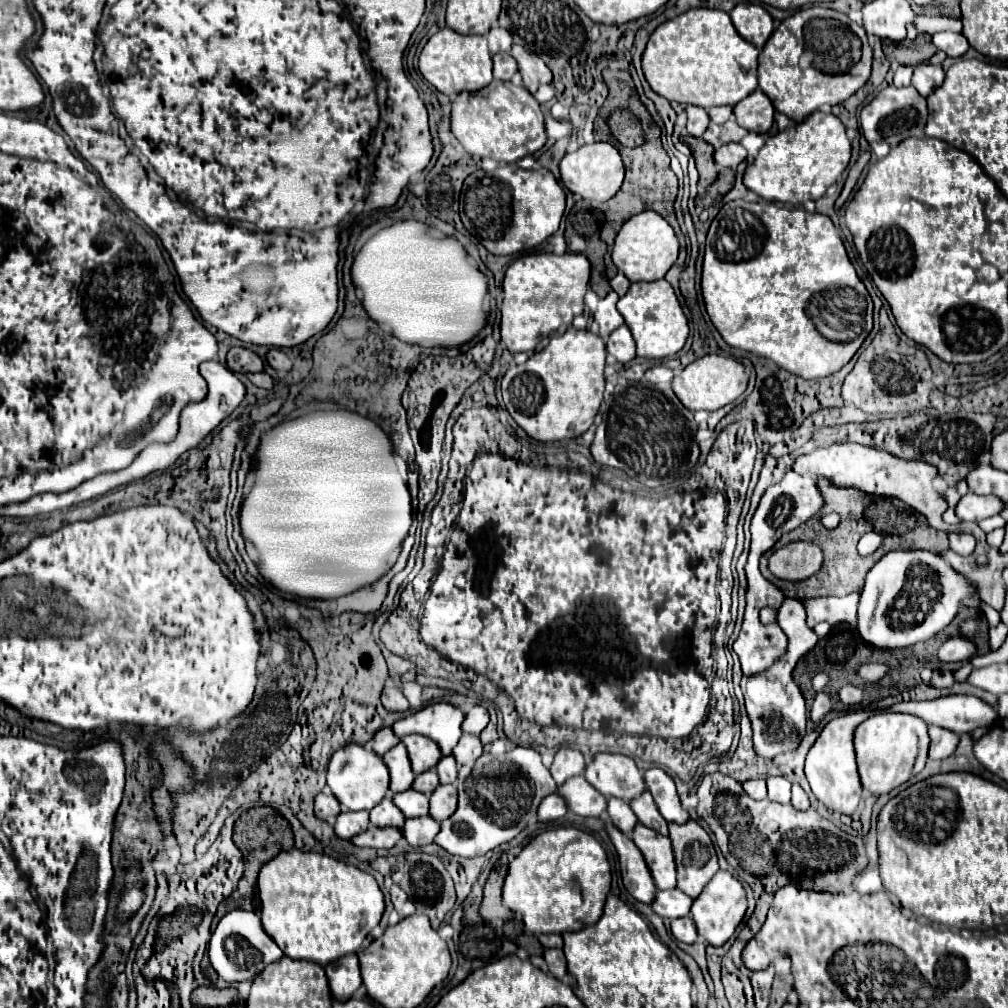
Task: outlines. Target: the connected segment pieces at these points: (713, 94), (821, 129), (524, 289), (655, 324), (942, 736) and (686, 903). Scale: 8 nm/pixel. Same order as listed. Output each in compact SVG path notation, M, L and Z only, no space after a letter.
M695 8L663 22L649 38L643 52L643 74L649 86L669 102L693 104L701 108L735 106L757 90L759 50L743 40L727 12Z
M813 112L803 122L793 122L777 136L771 136L759 150L755 160L745 170L745 186L757 192L761 198L773 202L803 204L807 200L819 200L831 184L843 174L851 158L851 142L845 134L845 126L833 114Z
M565 252L561 256L529 254L517 258L507 268L503 280L503 304L501 304L503 348L507 348L509 352L529 352L530 358L539 351L537 349L541 338L549 337L551 340L552 337L566 332L573 318L583 314L583 298L589 288L589 274L591 264L585 254L575 252Z
M661 278L655 282L635 282L629 292L619 298L617 310L625 318L625 324L631 328L631 334L637 342L637 356L647 360L661 360L677 354L689 336L689 322L683 314L683 308L671 288L671 284Z
M931 726L929 736L931 736L931 748L929 748L929 758L931 760L949 758L959 746L959 736L953 734L951 730L941 728L941 726Z
M673 888L673 890L661 890L657 892L655 896L655 902L653 902L653 912L659 914L661 918L683 918L689 914L691 910L691 904L693 904L693 898L689 898L685 892Z

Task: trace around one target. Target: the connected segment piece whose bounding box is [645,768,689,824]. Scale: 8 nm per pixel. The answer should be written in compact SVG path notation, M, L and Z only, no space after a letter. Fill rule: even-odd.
M649 768L645 772L645 784L647 784L647 790L655 798L661 816L667 822L685 824L689 820L689 812L679 802L679 796L677 796L677 790L675 790L675 782L665 770Z

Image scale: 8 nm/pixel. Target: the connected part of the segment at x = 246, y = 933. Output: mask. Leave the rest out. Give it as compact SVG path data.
M237 908L237 910L231 910L229 914L225 914L219 920L219 924L209 940L209 960L211 960L213 968L217 970L219 978L223 978L227 982L251 980L257 974L261 974L261 970L265 970L265 966L279 960L281 956L283 956L283 952L265 934L265 930L261 926L261 916L253 910Z

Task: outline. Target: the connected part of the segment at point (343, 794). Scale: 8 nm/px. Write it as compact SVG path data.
M345 744L341 750L333 754L329 760L327 786L333 790L335 798L349 810L371 810L381 802L381 798L389 790L389 770L381 756L373 754L373 750L365 750L361 744Z

